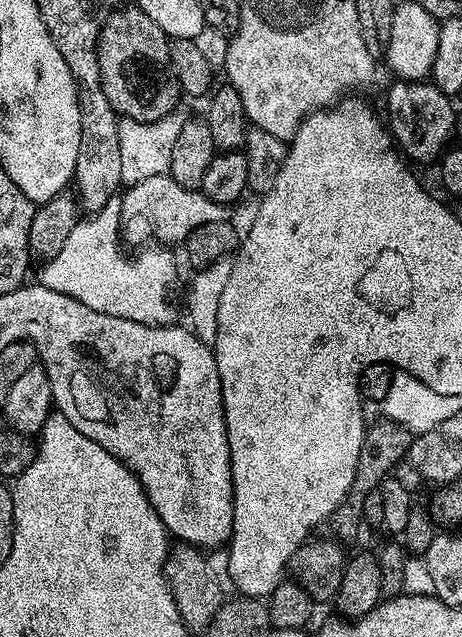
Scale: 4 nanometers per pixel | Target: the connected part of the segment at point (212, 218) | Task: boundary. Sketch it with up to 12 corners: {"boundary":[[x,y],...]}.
{"boundary":[[167,174],[119,201],[128,246],[183,245],[225,205]]}

